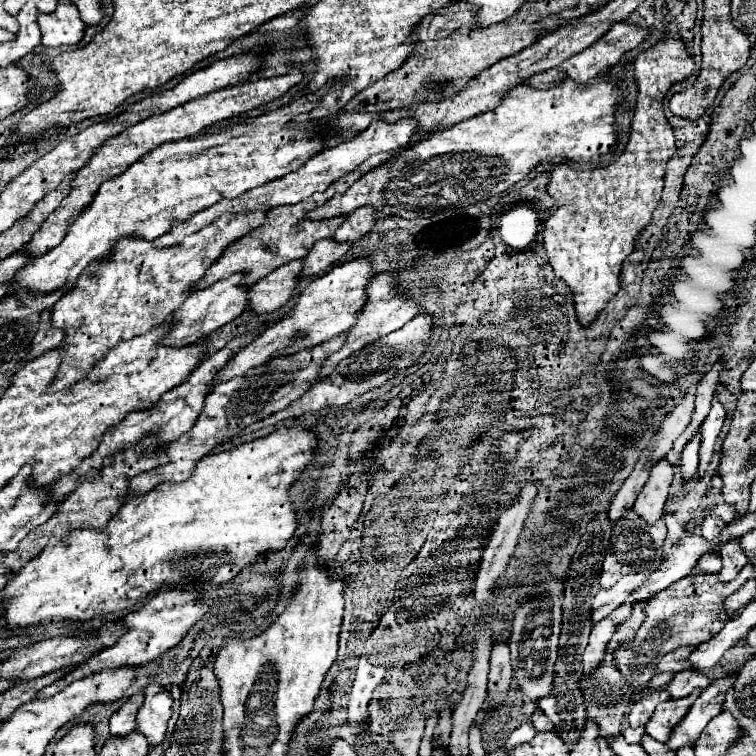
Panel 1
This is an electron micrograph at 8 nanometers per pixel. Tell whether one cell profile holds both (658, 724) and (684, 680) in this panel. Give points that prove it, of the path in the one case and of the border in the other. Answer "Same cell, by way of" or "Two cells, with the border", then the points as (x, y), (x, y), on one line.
Two cells, with the border (670, 698), (682, 699), (683, 697), (687, 697), (687, 695), (690, 695), (694, 690), (697, 690), (698, 688), (700, 688), (700, 690)

